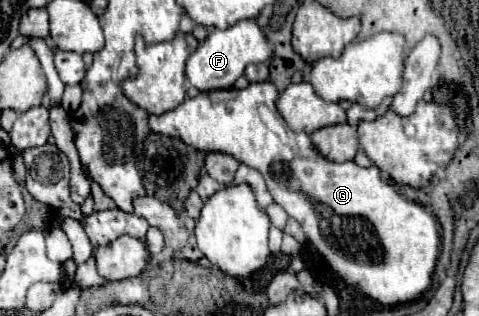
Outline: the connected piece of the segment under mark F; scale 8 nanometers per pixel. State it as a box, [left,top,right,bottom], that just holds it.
[185,19,273,91]

